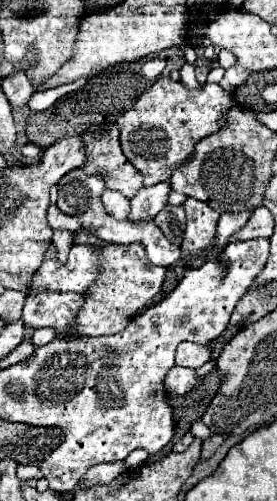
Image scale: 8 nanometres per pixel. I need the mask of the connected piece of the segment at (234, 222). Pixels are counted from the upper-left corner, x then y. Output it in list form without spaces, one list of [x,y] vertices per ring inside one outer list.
[[[252,210],[236,212],[236,214],[232,214],[232,212],[222,214],[222,216],[220,216],[220,222],[218,222],[218,240],[216,240],[218,248],[224,248],[224,246],[228,244],[228,238],[230,238],[238,228],[242,228],[242,226],[248,222],[250,216],[252,216]]]

